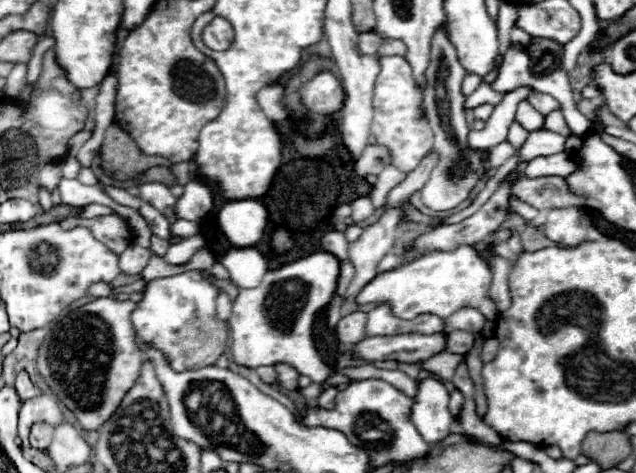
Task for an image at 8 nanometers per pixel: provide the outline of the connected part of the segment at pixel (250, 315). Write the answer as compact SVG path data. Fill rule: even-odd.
M315 252L307 258L299 258L295 262L289 262L281 268L269 270L265 274L265 278L261 280L259 286L255 288L241 288L235 302L233 302L233 312L229 318L229 328L231 328L231 338L233 338L233 360L237 364L249 366L249 368L257 368L257 366L273 366L277 362L287 362L291 366L295 366L299 370L299 374L309 376L313 382L323 382L327 380L327 376L331 372L335 372L333 368L329 368L321 356L315 350L313 344L313 336L311 336L311 326L315 320L315 314L325 308L337 288L337 276L339 276L339 260L329 254L329 252Z

